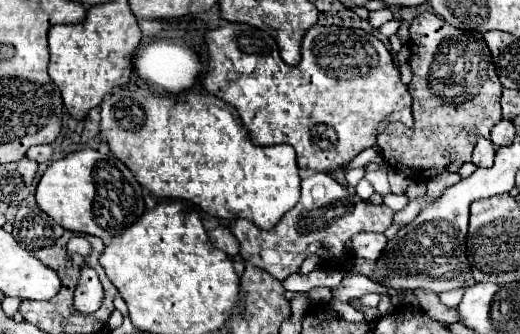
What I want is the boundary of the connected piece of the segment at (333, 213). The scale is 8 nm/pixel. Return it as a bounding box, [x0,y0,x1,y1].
[228,173,394,281]

